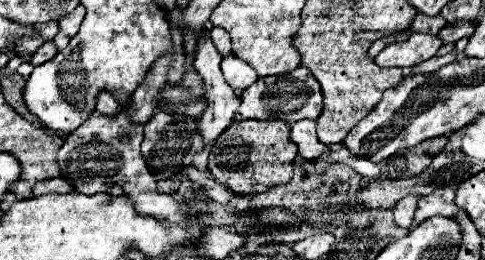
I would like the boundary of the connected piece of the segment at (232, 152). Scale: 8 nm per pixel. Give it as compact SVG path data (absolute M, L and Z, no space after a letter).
M269 119L267 123L243 121L233 123L229 131L223 131L209 153L207 169L217 183L229 187L237 195L257 195L271 187L285 185L293 179L293 161L297 147L289 139L289 127L281 119Z

